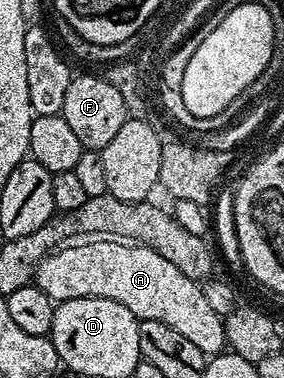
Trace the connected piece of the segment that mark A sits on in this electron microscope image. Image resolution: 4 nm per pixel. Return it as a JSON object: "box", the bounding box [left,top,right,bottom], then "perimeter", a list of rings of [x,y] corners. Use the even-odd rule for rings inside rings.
{"box":[34,237,226,357],"perimeter":[[[92,237],[87,241],[76,241],[71,245],[61,246],[36,266],[34,286],[42,289],[42,293],[46,293],[54,301],[65,299],[118,301],[118,305],[126,305],[126,309],[130,309],[130,313],[134,313],[139,320],[153,319],[162,321],[162,325],[170,325],[170,329],[182,333],[182,337],[187,337],[192,344],[198,345],[198,349],[202,349],[202,353],[209,357],[221,354],[226,347],[224,319],[210,305],[210,301],[206,301],[203,286],[197,280],[186,277],[186,273],[182,273],[178,265],[166,261],[162,253],[135,241],[121,241],[116,237]]]}

